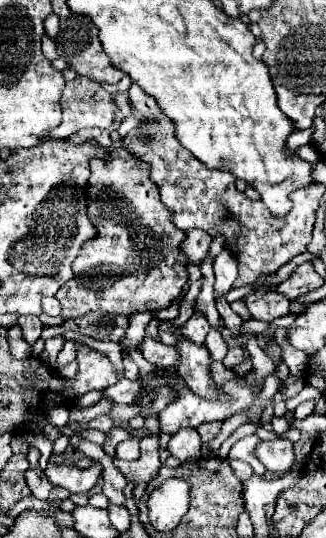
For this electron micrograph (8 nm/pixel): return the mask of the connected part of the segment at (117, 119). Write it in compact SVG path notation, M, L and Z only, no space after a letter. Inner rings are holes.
M78 76L74 80L66 82L60 104L62 104L62 122L60 122L60 126L54 128L54 132L50 132L50 136L46 136L46 140L70 138L74 132L78 132L82 128L106 128L112 132L112 130L118 130L120 122L132 114L126 92L110 94L98 82L94 82L86 76Z

